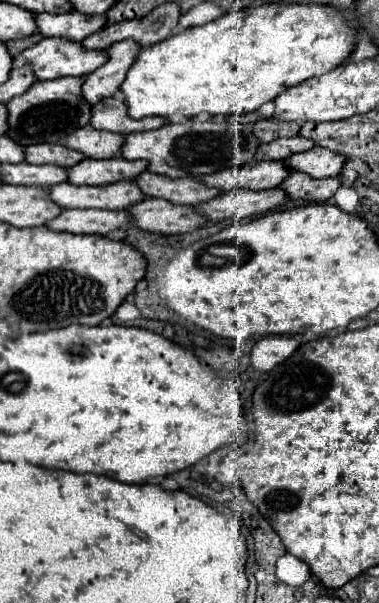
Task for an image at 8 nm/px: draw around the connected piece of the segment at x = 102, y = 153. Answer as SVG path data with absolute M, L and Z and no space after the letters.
M84 126L78 132L70 134L64 142L68 148L78 150L82 154L86 154L88 158L112 158L118 156L122 144L124 144L124 136L114 136L114 132L98 132L96 128Z

